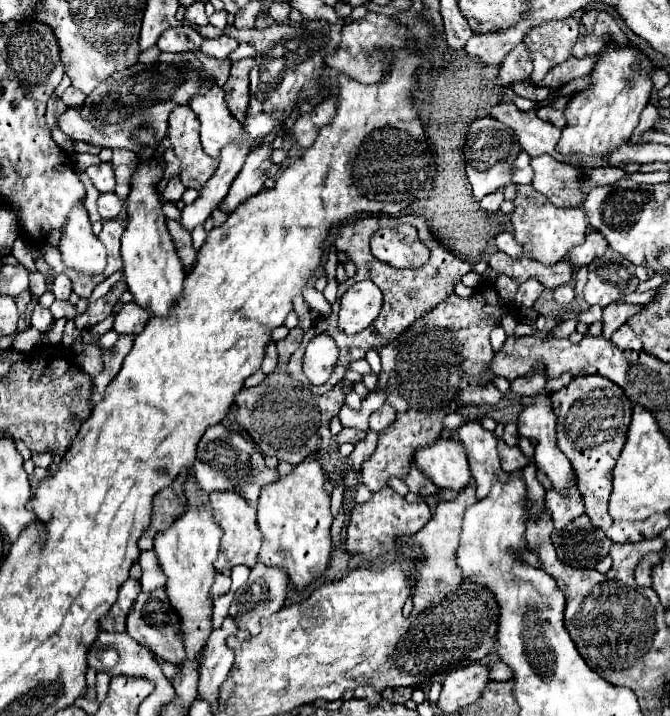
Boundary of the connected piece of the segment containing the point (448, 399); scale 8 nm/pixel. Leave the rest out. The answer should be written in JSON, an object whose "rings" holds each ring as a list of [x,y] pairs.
{"rings":[[[495,284],[475,288],[471,298],[451,294],[433,310],[423,314],[413,326],[409,326],[399,338],[379,348],[381,374],[377,380],[377,392],[385,392],[385,404],[397,410],[395,422],[379,432],[379,442],[373,456],[363,464],[363,484],[377,492],[387,484],[389,476],[403,478],[413,460],[413,452],[419,446],[435,442],[443,432],[443,418],[465,406],[495,406],[503,400],[503,392],[493,382],[479,384],[479,376],[489,372],[493,362],[493,350],[489,334],[501,326],[503,314],[515,314],[513,306],[501,300]]]}

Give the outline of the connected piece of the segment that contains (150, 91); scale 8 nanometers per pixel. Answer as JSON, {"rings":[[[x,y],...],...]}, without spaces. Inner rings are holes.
{"rings":[[[161,52],[157,62],[137,62],[135,66],[107,78],[103,86],[97,86],[95,92],[87,96],[79,110],[67,108],[67,112],[59,118],[59,130],[73,140],[81,140],[99,148],[131,150],[141,162],[145,162],[155,154],[155,146],[135,142],[135,132],[139,128],[151,128],[155,132],[155,144],[159,144],[167,136],[171,110],[179,104],[189,104],[195,94],[207,92],[213,82],[215,76],[207,72],[197,52]]]}

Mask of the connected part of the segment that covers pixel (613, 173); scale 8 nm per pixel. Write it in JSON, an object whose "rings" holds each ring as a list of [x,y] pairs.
{"rings":[[[611,166],[589,170],[587,173],[588,175],[586,176],[586,179],[599,182],[595,183],[599,186],[613,184],[613,182],[622,179],[625,175],[625,171],[623,169]]]}

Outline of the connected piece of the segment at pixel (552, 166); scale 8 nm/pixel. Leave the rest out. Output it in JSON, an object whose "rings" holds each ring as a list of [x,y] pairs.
{"rings":[[[539,156],[531,160],[531,168],[535,172],[533,186],[541,194],[549,198],[559,208],[577,208],[583,202],[579,170],[575,166],[557,162],[547,156]]]}

